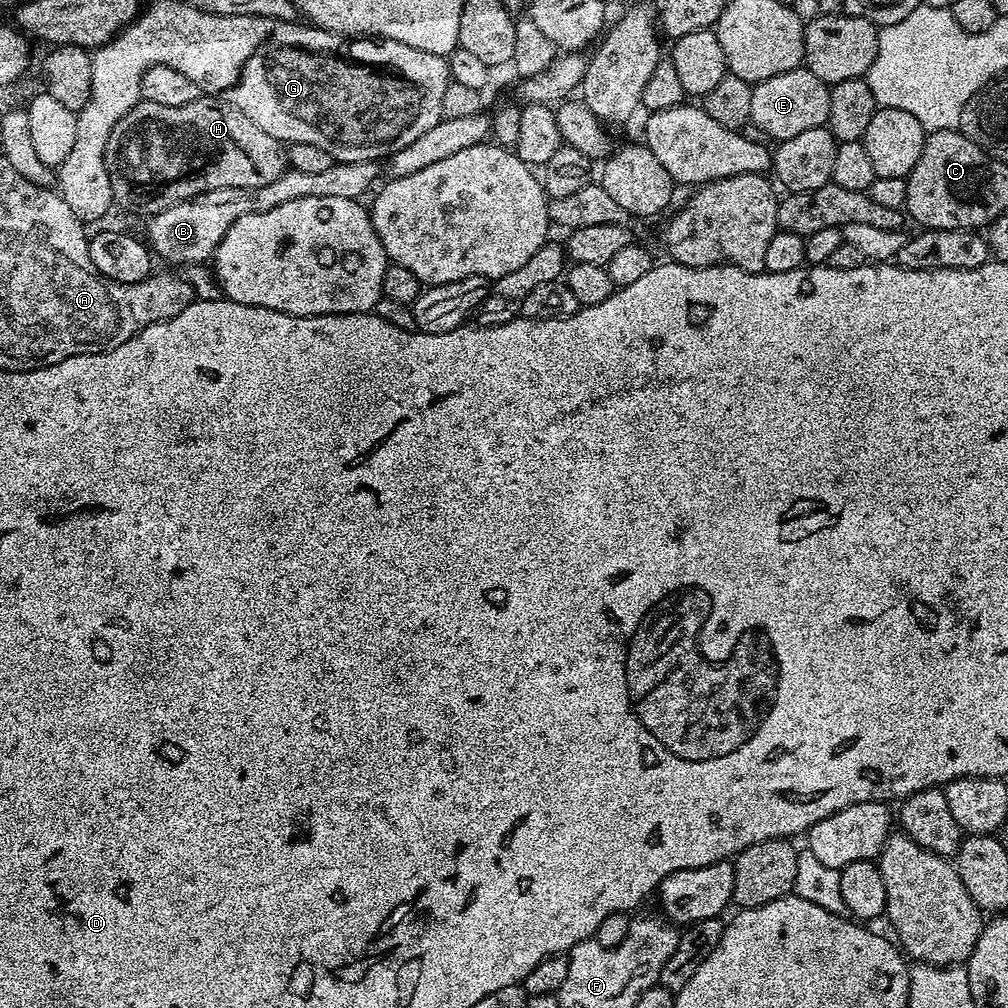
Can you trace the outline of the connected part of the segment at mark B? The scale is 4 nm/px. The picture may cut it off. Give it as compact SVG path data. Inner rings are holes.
M334 162L330 170L319 174L302 174L285 171L284 175L274 178L270 186L257 188L223 188L198 194L181 204L159 209L148 224L147 243L157 257L169 260L172 264L200 264L203 260L211 261L216 254L216 247L222 242L226 230L234 226L240 216L251 212L274 210L282 202L294 202L294 198L350 198L360 200L363 192L376 180L377 165L372 162L354 162L342 164Z

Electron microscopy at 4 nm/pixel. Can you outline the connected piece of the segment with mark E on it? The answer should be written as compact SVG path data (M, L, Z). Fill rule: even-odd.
M803 66L786 74L774 74L774 78L766 78L753 87L750 123L772 142L794 138L794 134L802 134L802 130L825 127L830 114L828 89L829 85L822 83L811 70Z

